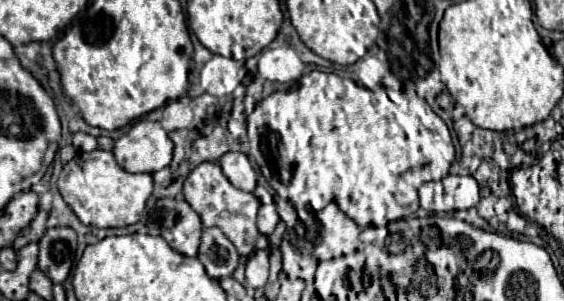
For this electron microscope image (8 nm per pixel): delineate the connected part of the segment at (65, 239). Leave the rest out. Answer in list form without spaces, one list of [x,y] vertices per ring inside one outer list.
[[[50,227],[40,239],[38,267],[52,279],[52,283],[62,283],[72,269],[78,239],[72,227]]]

